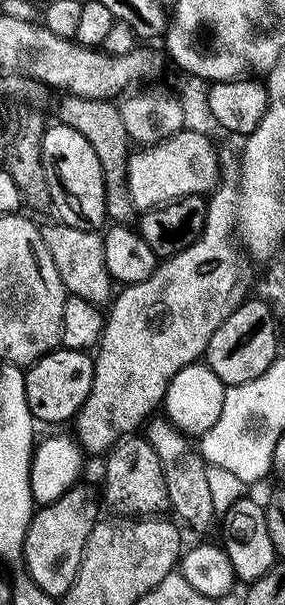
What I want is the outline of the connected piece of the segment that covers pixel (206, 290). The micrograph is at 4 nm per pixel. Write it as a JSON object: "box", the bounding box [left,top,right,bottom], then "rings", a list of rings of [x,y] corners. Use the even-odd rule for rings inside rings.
{"box":[75,187,254,454],"rings":[[[224,187],[218,188],[208,198],[207,204],[209,214],[199,239],[195,239],[187,251],[179,251],[179,255],[164,258],[147,279],[124,286],[120,290],[122,293],[118,297],[116,294],[108,306],[110,309],[109,313],[107,309],[105,328],[101,331],[101,339],[95,349],[91,391],[75,418],[75,440],[86,454],[108,454],[117,442],[136,434],[140,430],[137,428],[141,424],[142,428],[162,408],[171,379],[179,375],[183,367],[204,358],[205,348],[211,343],[211,335],[215,335],[217,328],[248,296],[254,266],[235,240],[234,190],[232,193]]]}

